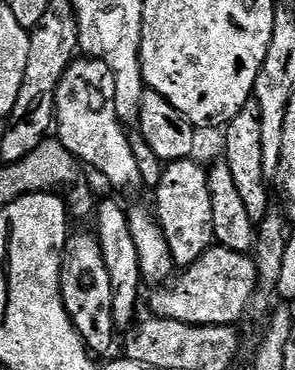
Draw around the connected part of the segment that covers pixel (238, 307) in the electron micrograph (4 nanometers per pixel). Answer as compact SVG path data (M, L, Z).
M214 245L210 250L204 252L198 260L189 264L173 280L174 287L167 286L165 289L158 289L150 299L150 307L155 316L159 319L175 319L176 321L186 322L188 325L196 327L224 327L237 324L237 319L242 314L247 314L250 300L257 289L257 266L253 258L247 253L233 251L224 246Z

